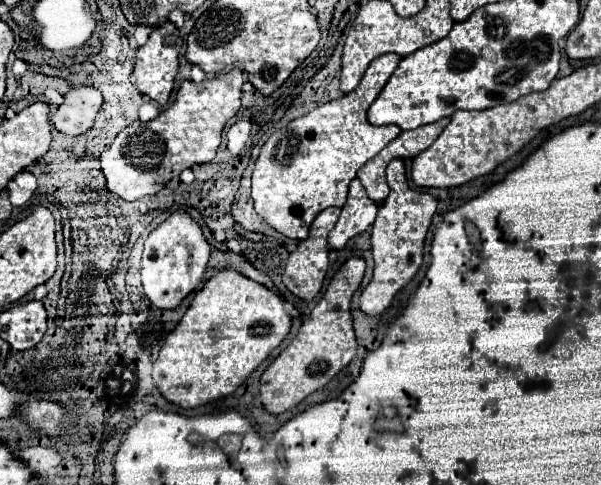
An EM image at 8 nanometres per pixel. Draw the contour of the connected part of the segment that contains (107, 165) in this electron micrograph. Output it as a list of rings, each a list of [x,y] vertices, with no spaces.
[[[239,69],[201,83],[183,81],[167,111],[149,123],[131,123],[115,137],[113,145],[101,153],[99,161],[107,189],[125,201],[135,201],[145,195],[157,195],[165,183],[179,177],[183,169],[211,163],[221,143],[225,123],[235,117],[241,107],[241,85],[243,73]]]

